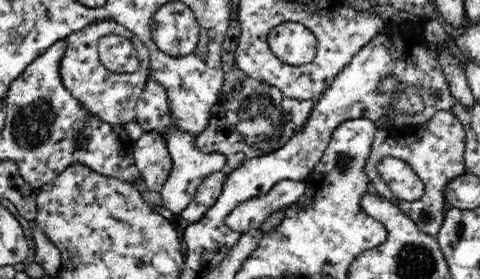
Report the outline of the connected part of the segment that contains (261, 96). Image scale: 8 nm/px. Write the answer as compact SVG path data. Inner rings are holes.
M233 21L227 30L223 42L222 70L224 84L219 100L211 110L208 126L195 138L197 147L206 154L218 152L226 158L222 170L209 174L198 187L192 202L178 215L187 222L197 222L204 218L207 210L215 204L222 192L226 177L244 161L254 157L263 157L282 148L295 133L295 126L288 110L283 110L283 94L281 90L250 78L244 71L236 70L232 54L235 52L241 25Z

